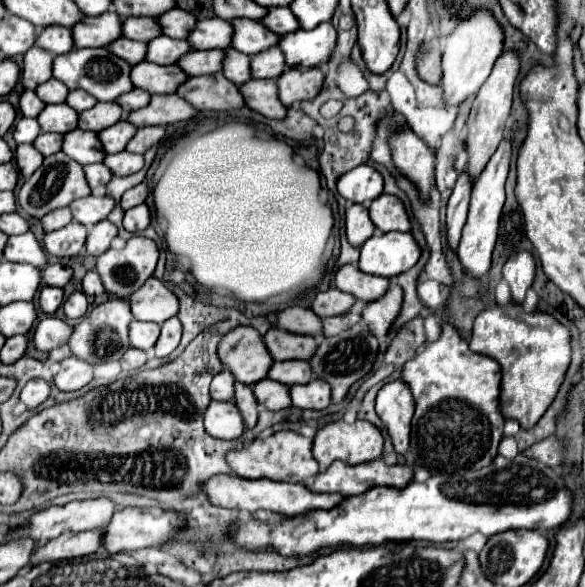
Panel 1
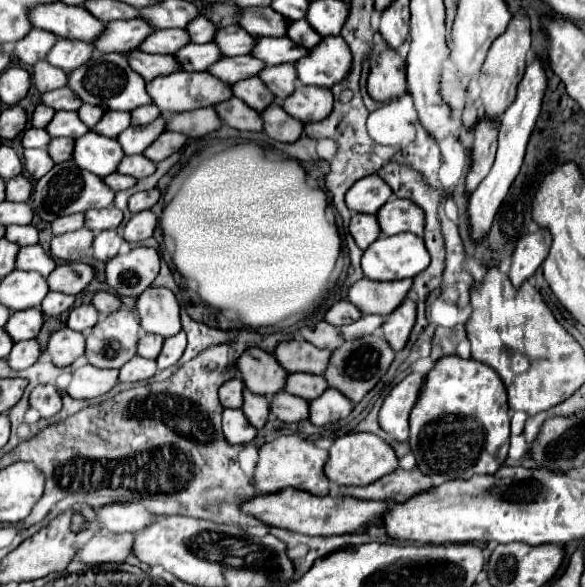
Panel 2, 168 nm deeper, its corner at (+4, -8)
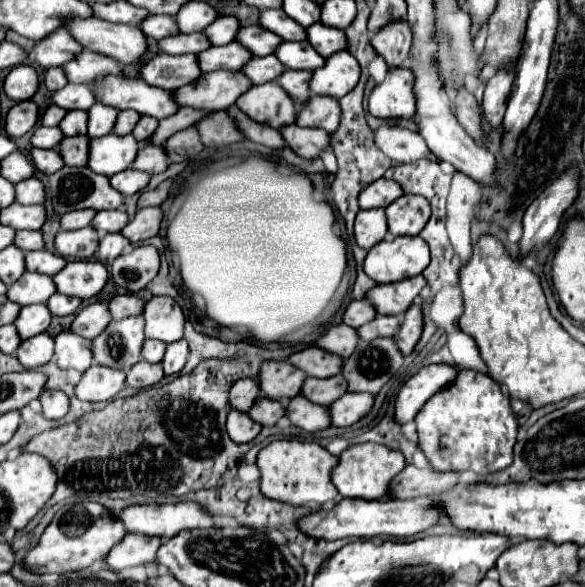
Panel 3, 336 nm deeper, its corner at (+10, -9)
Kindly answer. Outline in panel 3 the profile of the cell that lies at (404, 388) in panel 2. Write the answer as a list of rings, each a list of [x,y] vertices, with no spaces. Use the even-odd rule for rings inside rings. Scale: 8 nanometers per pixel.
[[[448,363],[428,365],[410,377],[396,397],[396,421],[400,425],[412,421],[424,403],[440,389],[448,387],[458,375],[458,369]]]

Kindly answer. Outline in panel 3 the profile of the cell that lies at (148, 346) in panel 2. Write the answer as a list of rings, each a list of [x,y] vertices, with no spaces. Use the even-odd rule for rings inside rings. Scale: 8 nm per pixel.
[[[146,339],[144,341],[144,347],[142,347],[142,357],[148,363],[160,363],[164,359],[164,351],[166,351],[166,345],[164,343],[154,341],[154,339]]]

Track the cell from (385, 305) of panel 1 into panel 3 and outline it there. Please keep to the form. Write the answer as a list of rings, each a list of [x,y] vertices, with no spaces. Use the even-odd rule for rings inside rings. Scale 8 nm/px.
[[[416,299],[414,305],[404,313],[404,321],[402,321],[402,327],[398,331],[398,335],[394,337],[394,341],[398,343],[400,351],[404,355],[410,355],[422,335],[422,329],[424,329],[424,317],[422,317],[422,301]]]

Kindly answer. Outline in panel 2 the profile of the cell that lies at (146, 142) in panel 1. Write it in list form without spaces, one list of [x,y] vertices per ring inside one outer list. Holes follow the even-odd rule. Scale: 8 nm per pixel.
[[[162,132],[158,140],[154,140],[148,148],[146,148],[146,158],[150,158],[152,162],[160,162],[164,158],[168,158],[172,152],[180,150],[180,146],[186,142],[184,134],[178,132]]]

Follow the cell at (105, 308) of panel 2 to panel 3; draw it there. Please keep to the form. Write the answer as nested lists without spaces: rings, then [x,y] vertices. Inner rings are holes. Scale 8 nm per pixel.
[[[126,293],[126,295],[116,295],[114,299],[110,299],[110,301],[108,301],[108,307],[110,307],[110,313],[112,313],[114,321],[118,321],[118,319],[142,315],[144,303],[146,303],[146,301],[142,301],[140,297]]]

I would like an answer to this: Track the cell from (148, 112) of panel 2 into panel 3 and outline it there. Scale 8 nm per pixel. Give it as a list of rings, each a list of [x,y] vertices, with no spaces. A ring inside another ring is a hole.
[[[144,115],[144,117],[138,121],[138,125],[136,125],[136,129],[132,131],[132,135],[136,137],[138,143],[144,143],[144,141],[150,141],[150,139],[152,139],[156,127],[158,127],[158,119],[152,119],[152,117]]]

